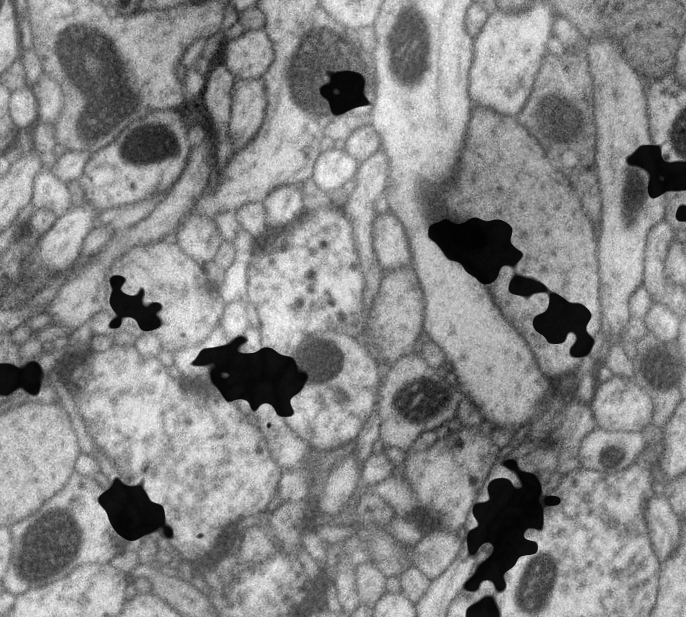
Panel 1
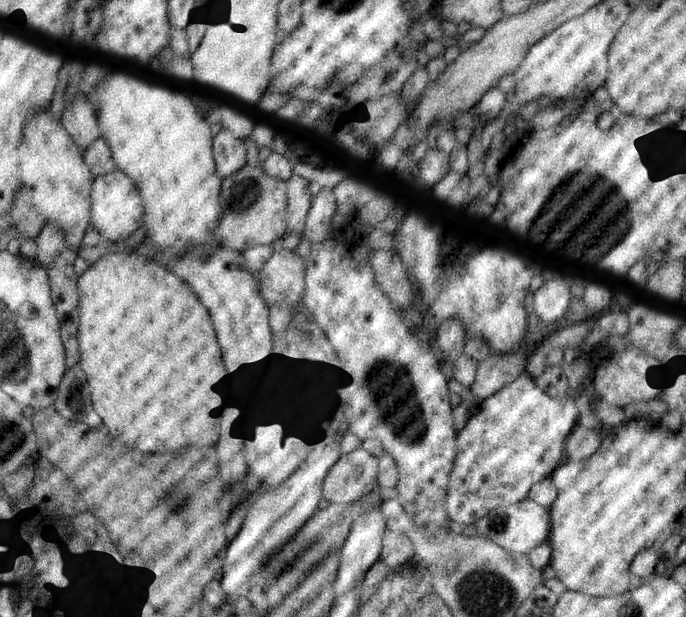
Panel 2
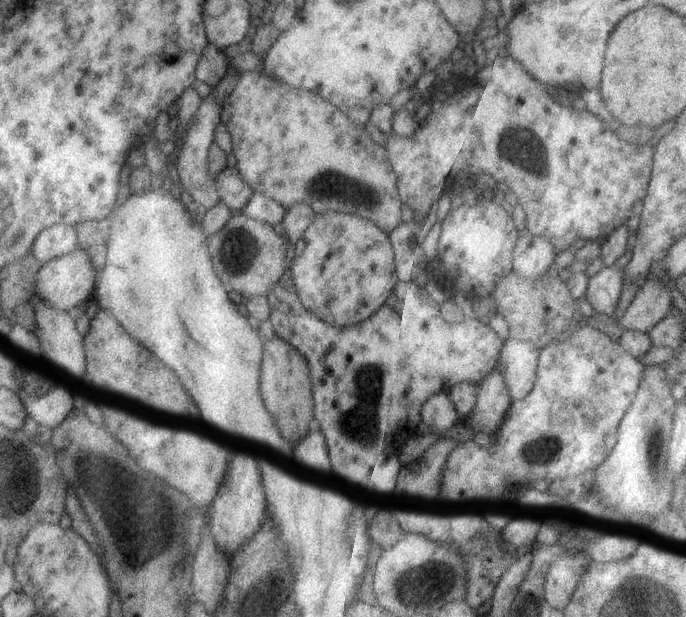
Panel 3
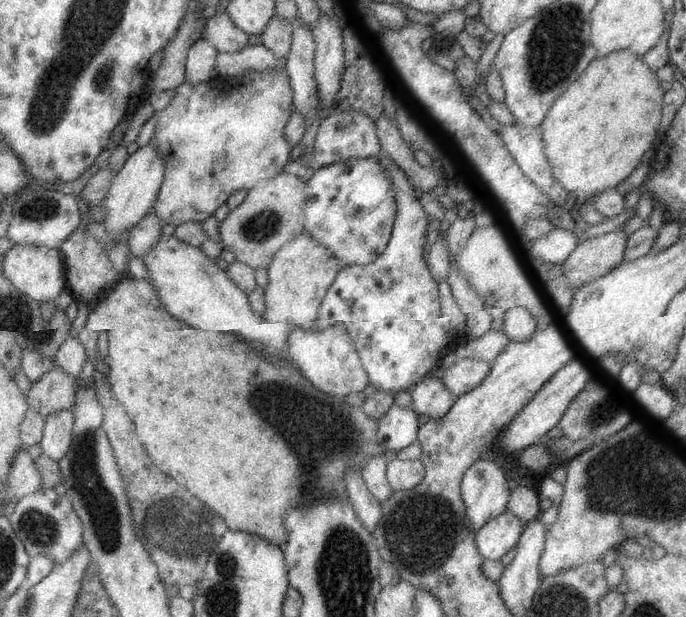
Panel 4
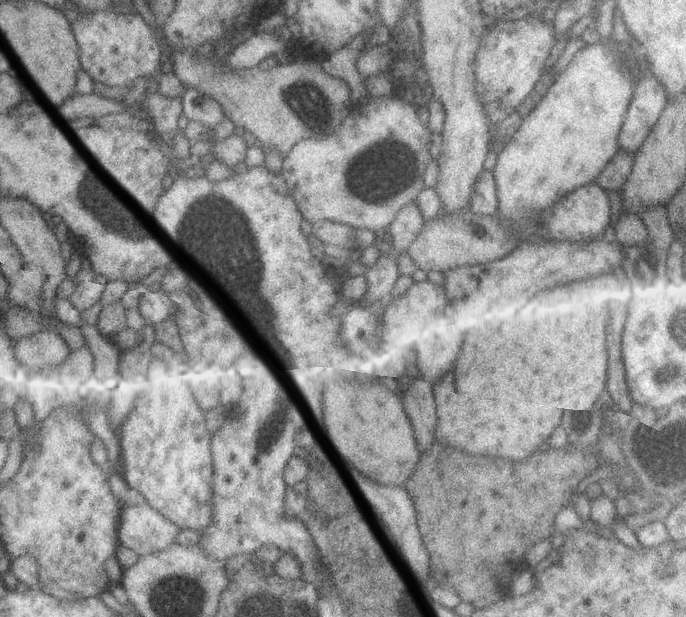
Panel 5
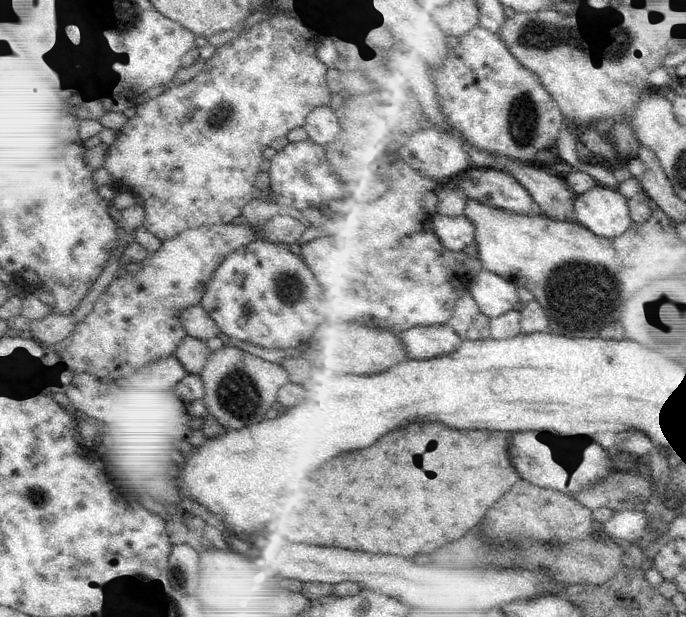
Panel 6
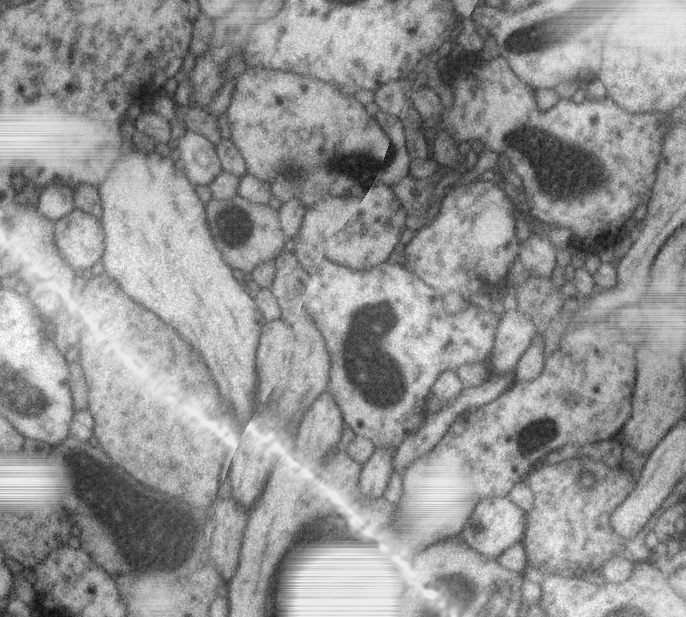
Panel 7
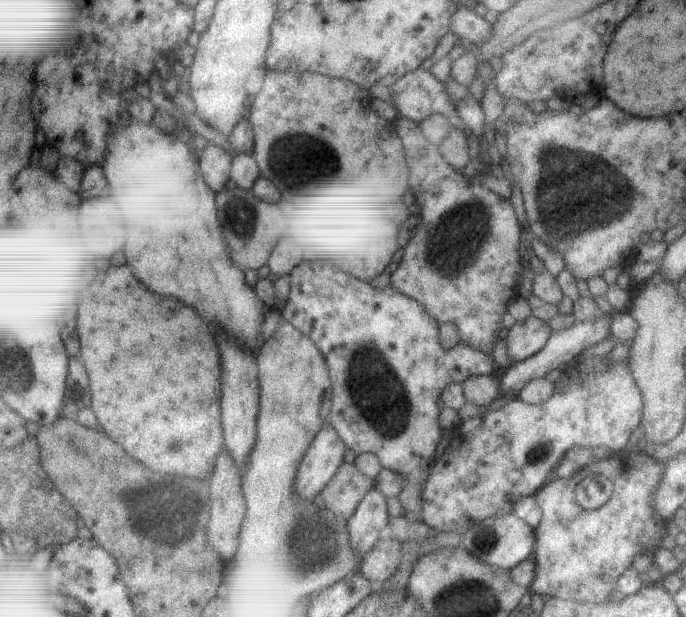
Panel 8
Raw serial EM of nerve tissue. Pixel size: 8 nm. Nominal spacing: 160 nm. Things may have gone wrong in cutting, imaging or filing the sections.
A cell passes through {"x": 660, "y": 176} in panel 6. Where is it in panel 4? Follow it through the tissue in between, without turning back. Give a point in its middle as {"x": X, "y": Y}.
{"x": 640, "y": 482}

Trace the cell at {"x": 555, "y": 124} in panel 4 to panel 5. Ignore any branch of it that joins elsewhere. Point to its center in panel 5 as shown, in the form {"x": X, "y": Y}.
{"x": 30, "y": 57}

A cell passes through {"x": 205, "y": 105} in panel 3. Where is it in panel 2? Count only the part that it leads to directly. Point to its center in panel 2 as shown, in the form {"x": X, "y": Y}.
{"x": 228, "y": 153}

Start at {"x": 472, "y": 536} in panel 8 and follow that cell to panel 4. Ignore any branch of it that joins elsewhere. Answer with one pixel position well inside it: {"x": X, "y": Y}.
{"x": 497, "y": 537}

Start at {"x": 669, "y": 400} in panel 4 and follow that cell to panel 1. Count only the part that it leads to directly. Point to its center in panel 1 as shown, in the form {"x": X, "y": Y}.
{"x": 48, "y": 192}

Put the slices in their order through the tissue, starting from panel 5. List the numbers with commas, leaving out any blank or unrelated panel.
5, 2, 8, 7, 3, 6, 1, 4

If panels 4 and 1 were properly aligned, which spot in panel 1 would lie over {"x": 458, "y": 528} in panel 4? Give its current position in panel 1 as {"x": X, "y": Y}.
{"x": 293, "y": 67}

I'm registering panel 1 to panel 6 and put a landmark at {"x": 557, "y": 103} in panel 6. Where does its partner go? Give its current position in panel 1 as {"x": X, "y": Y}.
{"x": 138, "y": 107}

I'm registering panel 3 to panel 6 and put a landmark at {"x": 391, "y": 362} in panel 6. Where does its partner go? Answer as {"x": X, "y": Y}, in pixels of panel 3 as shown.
{"x": 279, "y": 410}

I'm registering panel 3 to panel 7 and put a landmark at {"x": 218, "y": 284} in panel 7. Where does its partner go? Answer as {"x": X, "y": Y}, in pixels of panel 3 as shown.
{"x": 219, "y": 313}

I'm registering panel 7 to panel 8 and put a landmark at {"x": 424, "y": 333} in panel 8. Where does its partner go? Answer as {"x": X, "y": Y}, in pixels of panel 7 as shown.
{"x": 424, "y": 318}

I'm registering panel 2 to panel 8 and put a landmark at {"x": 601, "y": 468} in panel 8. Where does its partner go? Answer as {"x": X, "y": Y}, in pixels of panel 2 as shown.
{"x": 608, "y": 450}

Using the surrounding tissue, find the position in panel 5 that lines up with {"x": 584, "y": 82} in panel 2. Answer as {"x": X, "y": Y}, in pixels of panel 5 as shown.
{"x": 106, "y": 86}

